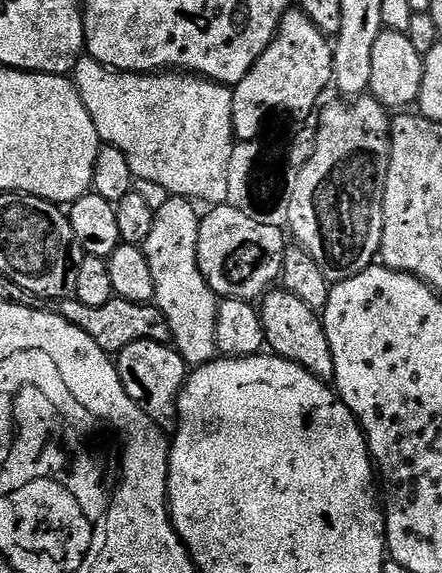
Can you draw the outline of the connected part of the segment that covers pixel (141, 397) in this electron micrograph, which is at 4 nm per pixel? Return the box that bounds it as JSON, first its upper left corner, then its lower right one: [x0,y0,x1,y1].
[115,341,189,421]

